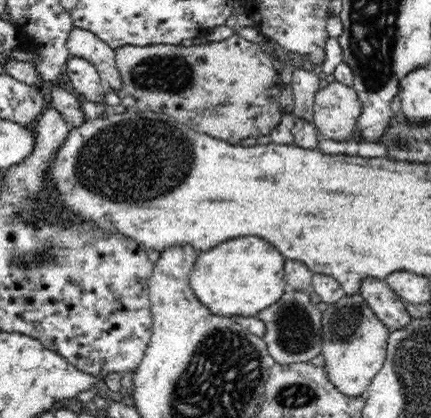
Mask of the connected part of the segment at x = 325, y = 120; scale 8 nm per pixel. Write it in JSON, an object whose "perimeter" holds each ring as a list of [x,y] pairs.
{"perimeter":[[[334,82],[323,84],[314,99],[314,123],[326,141],[348,141],[356,131],[361,103],[352,86]]]}

